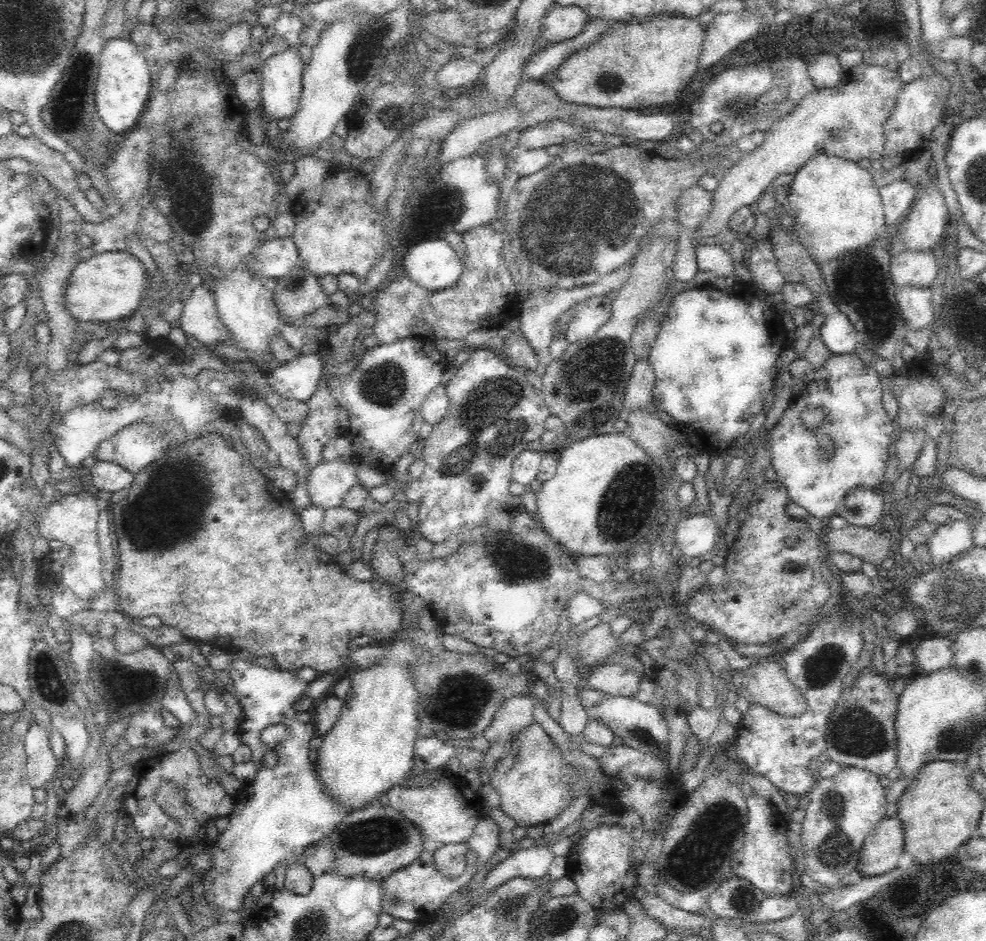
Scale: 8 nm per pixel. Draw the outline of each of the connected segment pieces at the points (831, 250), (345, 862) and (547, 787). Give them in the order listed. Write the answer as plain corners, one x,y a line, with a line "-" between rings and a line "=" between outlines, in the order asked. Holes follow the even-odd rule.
822,152
796,172
786,198
790,200
790,212
794,214
792,228
818,266
842,254
862,250
880,238
888,240
890,236
880,188
868,168
860,168
856,162
826,156
=
376,804
348,814
346,820
342,820
342,824
334,828
334,834
324,842
334,852
334,870
338,876
344,876
346,880
378,880
380,884
394,872
410,866
422,852
424,844
422,832
410,820
406,820
406,816
390,806
=
536,720
530,728
526,728
526,732
512,738
510,742
492,744
486,752
484,766
490,770
490,786
500,794
500,810
510,816
522,830
548,824
574,802
574,796
564,780
566,760
562,758
562,752
558,750
554,740
-
508,754
516,756
514,768
504,774
496,772
496,762
500,762

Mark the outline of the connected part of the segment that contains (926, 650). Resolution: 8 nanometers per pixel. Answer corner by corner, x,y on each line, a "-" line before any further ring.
952,636
946,638
932,638
932,640
922,640
920,646
914,650
918,670
924,674
932,672
942,672
952,668
954,652
952,652

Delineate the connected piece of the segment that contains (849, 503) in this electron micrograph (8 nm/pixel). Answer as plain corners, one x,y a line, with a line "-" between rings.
854,488
842,502
840,508
836,508
836,516
846,518
848,524
858,528
874,526
882,520
884,514
884,488

